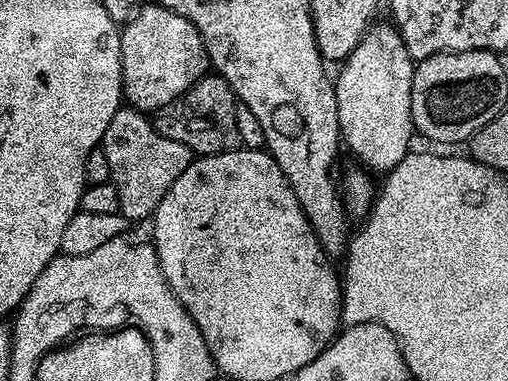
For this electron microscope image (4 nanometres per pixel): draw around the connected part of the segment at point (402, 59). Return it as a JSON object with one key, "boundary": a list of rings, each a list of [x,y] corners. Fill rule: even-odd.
{"boundary":[[[393,24],[377,25],[346,56],[334,81],[334,94],[345,148],[347,145],[367,170],[385,175],[411,152],[410,140],[416,137],[410,106],[416,62],[408,55],[408,47],[404,47],[404,39],[400,39]]]}

